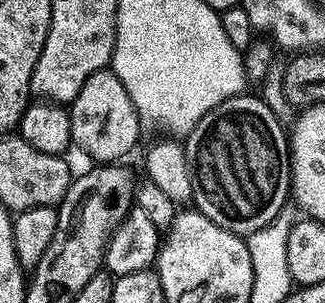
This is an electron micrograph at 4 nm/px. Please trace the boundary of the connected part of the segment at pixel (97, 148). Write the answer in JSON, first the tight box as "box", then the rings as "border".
{"box":[68,68,140,163],"border":[[[109,68],[88,75],[80,95],[69,102],[68,112],[73,144],[79,145],[94,163],[118,163],[133,151],[140,118],[132,99],[128,99],[128,91],[124,91],[124,83]]]}

